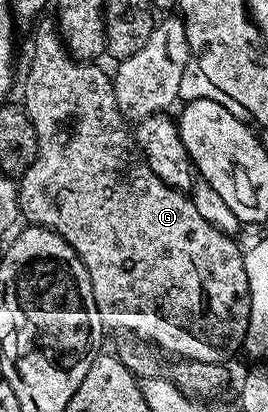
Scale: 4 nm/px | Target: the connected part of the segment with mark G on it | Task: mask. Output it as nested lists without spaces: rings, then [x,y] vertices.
[[[49,17],[49,19],[41,18],[39,22],[35,24],[36,27],[36,36],[32,39],[32,68],[28,71],[28,76],[24,79],[24,99],[22,98],[22,106],[25,111],[28,112],[30,121],[34,125],[34,133],[38,137],[38,153],[36,154],[36,160],[30,165],[30,169],[25,175],[19,176],[18,186],[20,188],[20,214],[23,218],[27,220],[29,224],[39,225],[42,227],[48,227],[51,231],[57,231],[62,238],[64,238],[68,244],[74,249],[74,253],[78,253],[78,257],[82,261],[82,265],[86,265],[86,269],[90,273],[90,285],[94,289],[94,301],[98,305],[98,313],[100,314],[100,319],[105,325],[109,328],[112,327],[121,327],[124,330],[124,333],[127,333],[129,336],[145,339],[147,343],[153,343],[156,347],[162,348],[164,352],[173,356],[179,357],[181,359],[193,359],[194,361],[210,361],[211,363],[224,363],[228,361],[228,358],[237,350],[238,352],[244,346],[244,338],[248,336],[248,322],[250,321],[250,285],[246,281],[246,265],[244,264],[244,251],[242,247],[239,247],[237,240],[233,236],[227,235],[224,232],[220,232],[210,225],[209,221],[206,221],[205,218],[198,213],[192,204],[191,198],[185,192],[175,191],[172,187],[167,187],[165,183],[153,171],[149,169],[144,160],[144,156],[140,154],[139,150],[134,146],[133,136],[130,134],[129,128],[128,131],[124,126],[126,126],[126,120],[123,115],[121,115],[120,110],[116,105],[116,98],[112,92],[112,79],[110,78],[109,72],[108,75],[100,67],[92,67],[96,65],[89,65],[84,61],[77,61],[70,54],[67,47],[64,45],[64,38],[60,36],[58,30],[58,23],[55,18]]]

